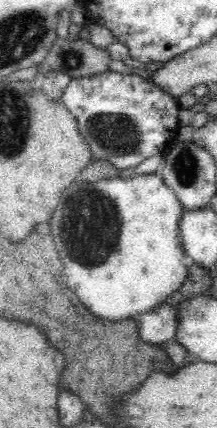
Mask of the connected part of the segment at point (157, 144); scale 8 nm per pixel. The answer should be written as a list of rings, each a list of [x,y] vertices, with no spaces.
[[[108,70],[90,77],[73,77],[61,101],[75,115],[80,136],[91,151],[90,161],[109,161],[119,171],[161,153],[180,128],[178,99],[136,74]]]

